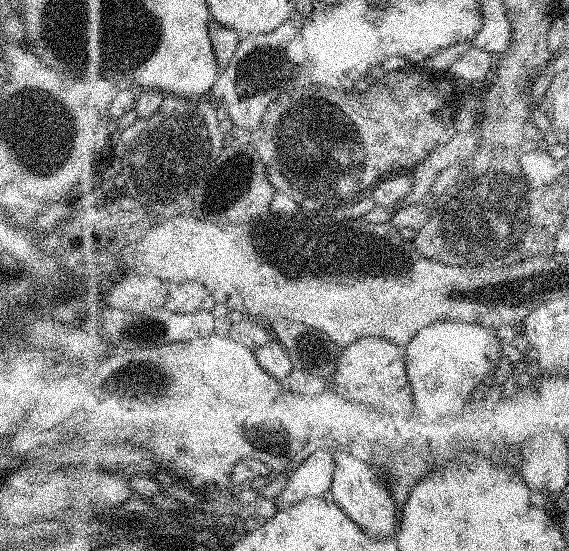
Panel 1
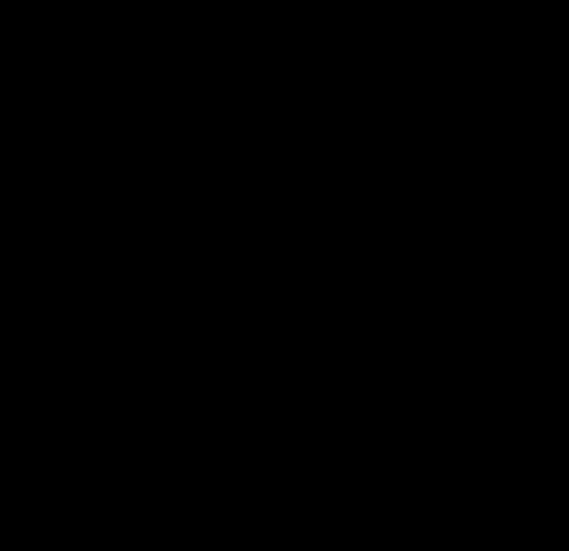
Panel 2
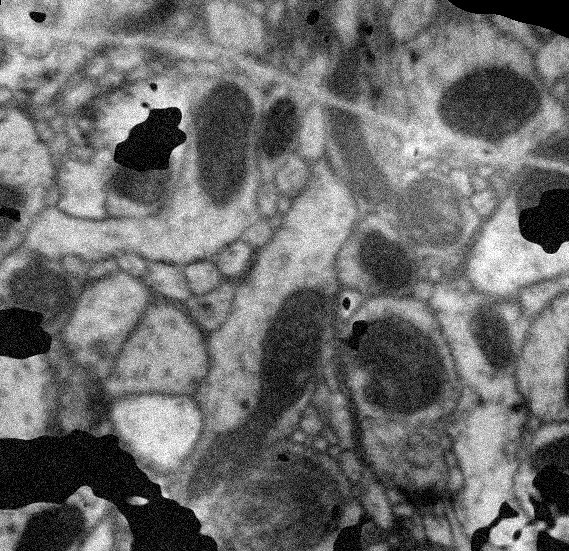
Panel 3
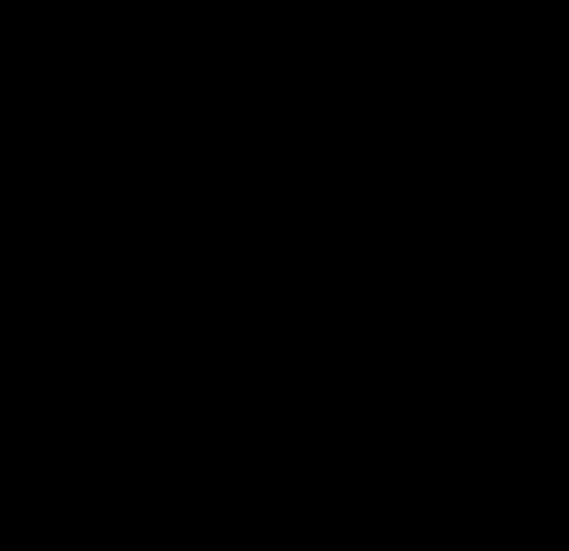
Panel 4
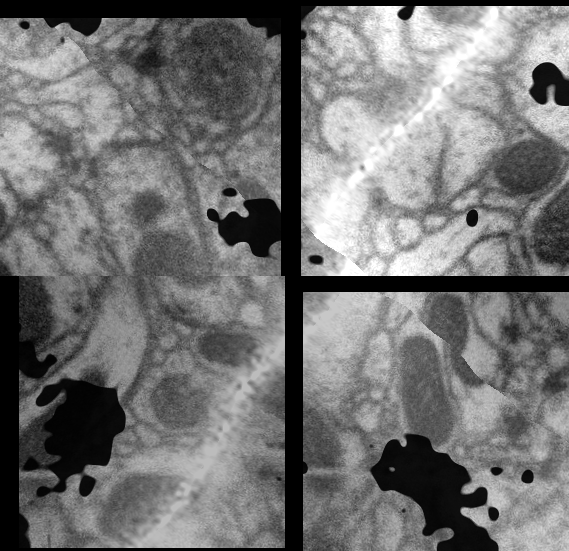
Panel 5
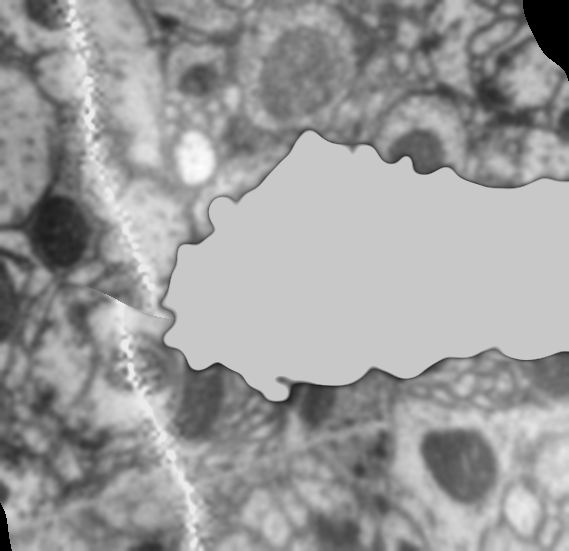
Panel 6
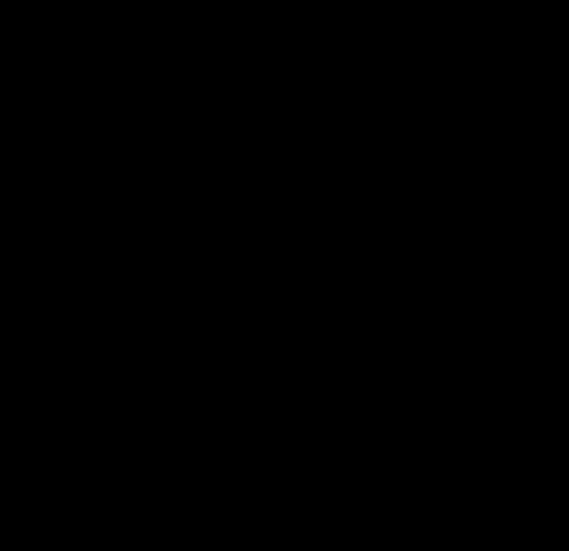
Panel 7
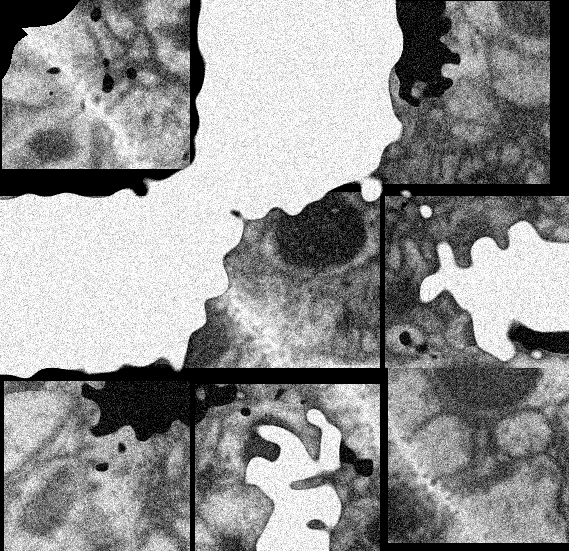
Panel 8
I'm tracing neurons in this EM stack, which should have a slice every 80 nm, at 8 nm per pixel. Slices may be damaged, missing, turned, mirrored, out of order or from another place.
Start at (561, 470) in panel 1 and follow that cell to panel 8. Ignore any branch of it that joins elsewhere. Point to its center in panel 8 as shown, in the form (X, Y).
(520, 434)

